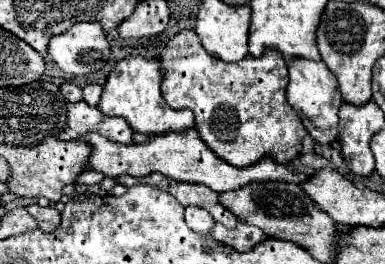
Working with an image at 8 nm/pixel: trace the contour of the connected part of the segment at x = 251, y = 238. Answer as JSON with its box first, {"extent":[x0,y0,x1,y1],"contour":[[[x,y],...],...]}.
{"extent":[212,222,268,248],"contour":[[[220,222],[214,224],[212,228],[212,238],[218,240],[220,244],[226,244],[226,246],[232,246],[232,248],[252,248],[252,246],[258,246],[260,242],[264,242],[268,236],[256,228],[256,226],[236,226],[236,230],[228,230],[224,226],[220,226]]]}

